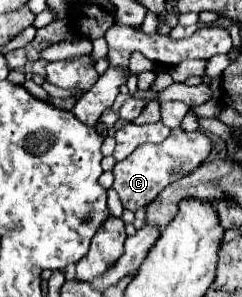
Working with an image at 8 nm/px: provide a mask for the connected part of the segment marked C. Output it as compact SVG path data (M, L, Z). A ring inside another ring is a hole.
M180 128L172 130L170 136L160 144L144 144L138 146L126 160L116 162L114 174L114 190L118 192L122 206L126 210L136 212L150 204L170 182L190 174L196 166L200 166L212 150L212 142L206 134L200 132L184 132Z

